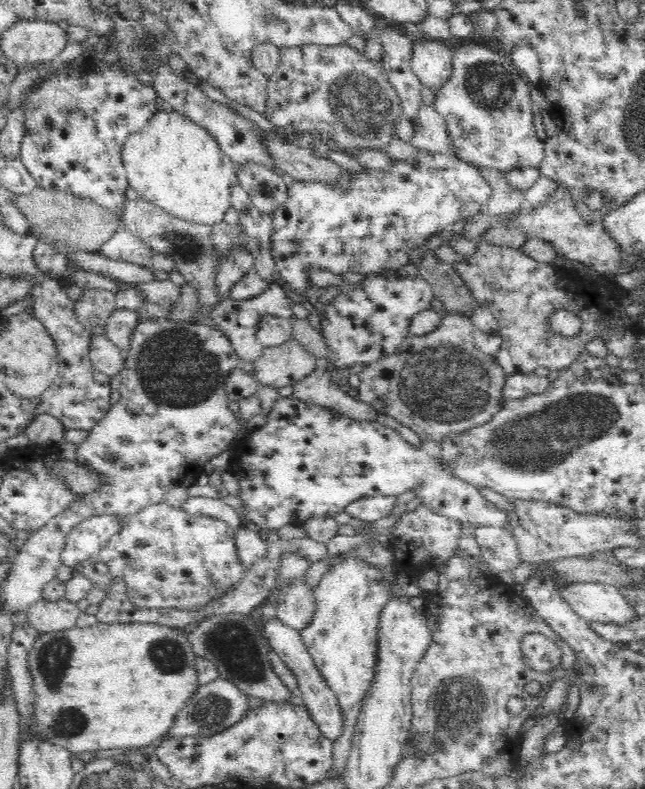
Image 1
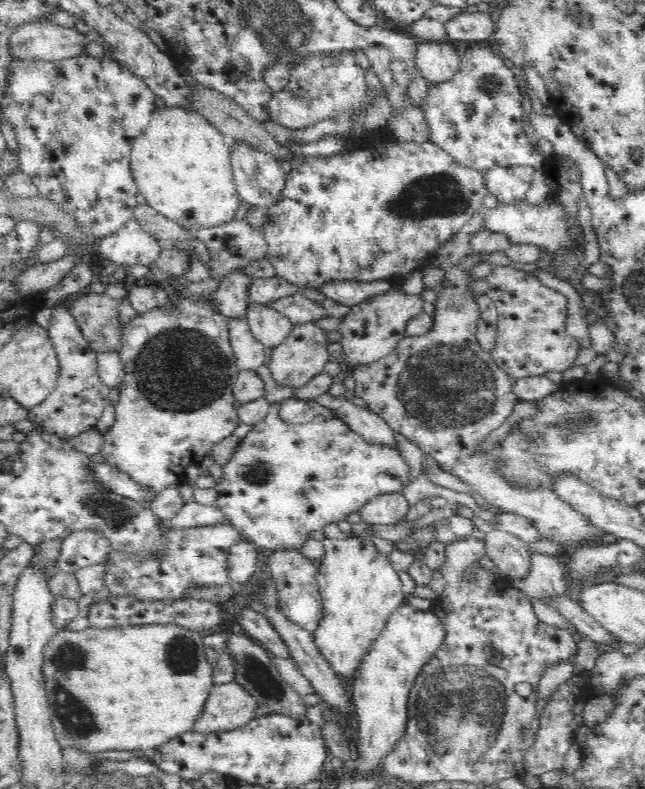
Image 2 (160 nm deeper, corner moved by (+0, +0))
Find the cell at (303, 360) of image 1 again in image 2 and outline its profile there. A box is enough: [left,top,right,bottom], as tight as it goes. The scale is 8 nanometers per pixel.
[266,322,332,388]

